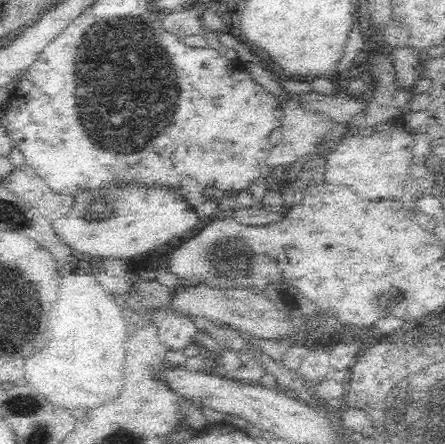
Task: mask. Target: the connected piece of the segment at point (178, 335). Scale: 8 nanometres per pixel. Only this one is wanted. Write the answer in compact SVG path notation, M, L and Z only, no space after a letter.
M156 309L152 313L152 319L158 327L160 342L166 350L183 352L190 346L196 346L193 321L182 312L172 313L168 309Z

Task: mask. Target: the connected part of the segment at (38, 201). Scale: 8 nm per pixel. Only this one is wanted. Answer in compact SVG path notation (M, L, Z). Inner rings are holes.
M28 164L17 168L1 184L6 190L26 200L30 206L34 206L42 218L54 221L66 217L74 206L76 194L58 194L54 192L42 176L36 174L36 170Z

